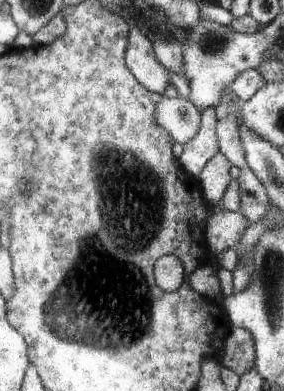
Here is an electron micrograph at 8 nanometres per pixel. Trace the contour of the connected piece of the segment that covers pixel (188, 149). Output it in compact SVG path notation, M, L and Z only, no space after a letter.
M216 108L203 110L197 134L184 144L178 158L180 165L194 177L198 177L207 162L220 151L216 135L217 122Z

